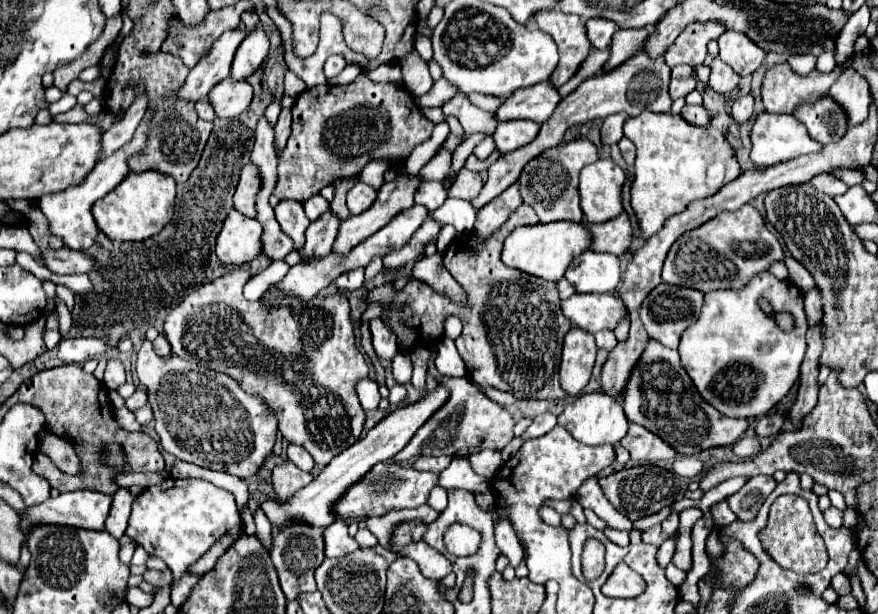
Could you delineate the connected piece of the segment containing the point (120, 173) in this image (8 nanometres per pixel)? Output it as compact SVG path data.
M152 109L146 111L146 115L142 117L134 137L130 139L130 143L126 143L124 147L120 147L118 151L114 151L110 157L106 157L104 161L100 161L96 165L96 169L86 177L84 185L78 185L76 189L66 189L64 193L54 193L54 195L48 195L48 197L40 197L38 201L38 207L42 209L42 213L46 215L46 219L50 221L50 231L58 237L62 237L64 245L70 247L70 249L80 249L80 251L86 251L96 235L98 235L98 225L92 217L92 207L98 199L102 199L104 195L108 195L112 189L116 189L124 177L128 177L132 173L130 169L130 159L134 155L140 155L146 147L146 141L148 141L148 133L150 133L150 119L152 119Z

